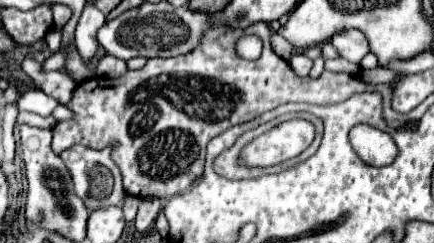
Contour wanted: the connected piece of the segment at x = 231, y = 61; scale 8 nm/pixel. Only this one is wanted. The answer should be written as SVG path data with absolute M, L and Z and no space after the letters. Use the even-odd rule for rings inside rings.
M258 23L258 25L254 25L254 27L248 27L246 31L230 31L230 29L226 29L226 27L212 27L212 29L204 35L204 39L202 39L202 43L198 45L198 49L196 49L196 51L190 51L188 55L172 57L172 59L148 59L148 63L146 63L142 69L130 71L130 75L124 75L122 79L92 77L92 79L80 83L80 85L76 87L76 91L74 91L74 97L72 97L70 105L68 105L68 109L72 109L72 111L76 113L76 117L70 119L70 121L60 121L60 123L54 127L54 131L52 131L52 135L54 135L54 139L52 139L52 149L54 149L56 153L60 153L60 151L70 149L72 145L78 145L78 143L80 143L80 145L86 145L86 147L90 147L90 149L104 149L104 147L112 145L112 159L118 163L118 167L120 167L120 171L122 171L122 179L124 179L124 189L126 189L126 193L130 193L130 195L134 195L134 197L160 197L160 199L162 199L162 197L172 197L172 195L176 195L176 193L186 191L186 189L202 175L202 171L204 171L204 153L206 153L208 141L210 141L212 137L224 133L226 129L230 129L230 127L234 127L234 125L238 125L238 123L250 121L250 119L254 119L258 113L262 115L262 113L266 113L266 111L270 111L270 109L274 109L274 107L278 107L278 105L282 105L282 103L288 103L288 101L304 101L304 103L318 103L318 105L322 105L322 103L340 103L342 99L348 99L350 95L360 93L360 79L354 77L354 75L348 75L348 73L324 71L318 79L312 79L312 77L298 77L298 75L292 71L292 67L290 67L288 61L284 61L284 59L280 59L278 55L274 55L274 51L270 49L270 35L272 35L272 31L270 31L270 27L268 27L266 23ZM244 35L256 35L256 37L262 39L264 49L262 49L260 59L248 61L248 59L242 59L242 57L236 53L236 43L238 43L238 39L242 39Z

